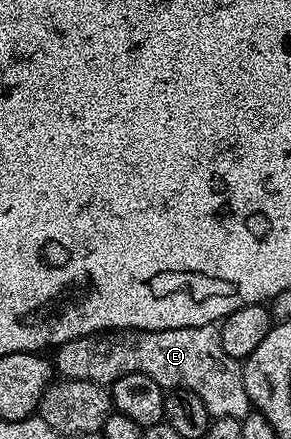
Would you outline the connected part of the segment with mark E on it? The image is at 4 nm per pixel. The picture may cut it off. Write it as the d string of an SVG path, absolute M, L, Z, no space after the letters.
M211 325L164 331L100 331L94 335L77 337L54 348L53 367L62 378L104 385L116 383L121 377L125 377L125 373L145 373L145 377L153 377L153 381L157 381L157 385L164 389L180 387L197 393L197 397L205 401L205 409L209 409L212 417L217 419L233 417L243 420L253 410L249 393L245 393L243 364L240 360L229 357L225 349L221 349L218 330Z

